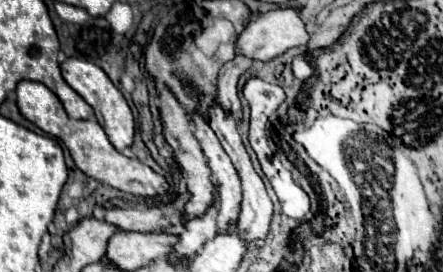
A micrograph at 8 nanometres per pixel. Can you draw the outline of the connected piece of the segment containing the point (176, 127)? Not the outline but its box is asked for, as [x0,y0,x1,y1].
[160,87,218,223]

